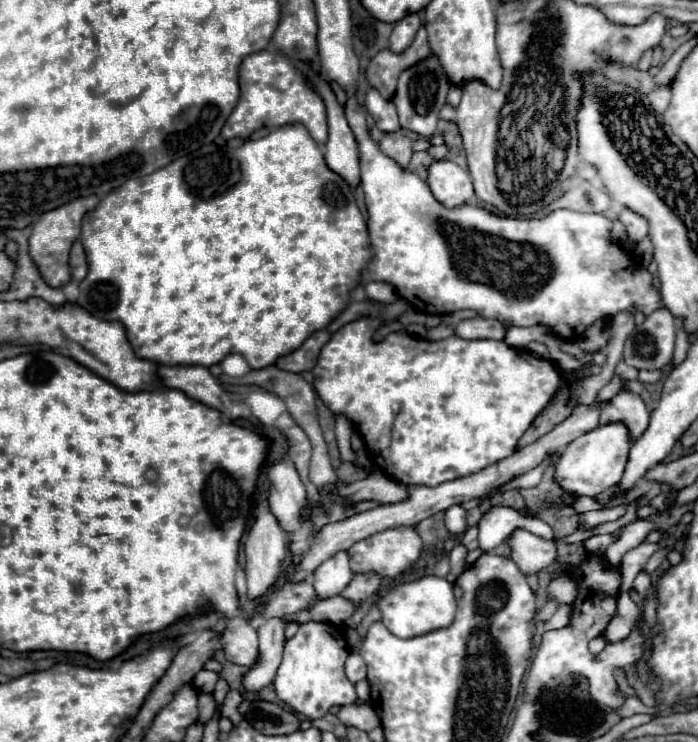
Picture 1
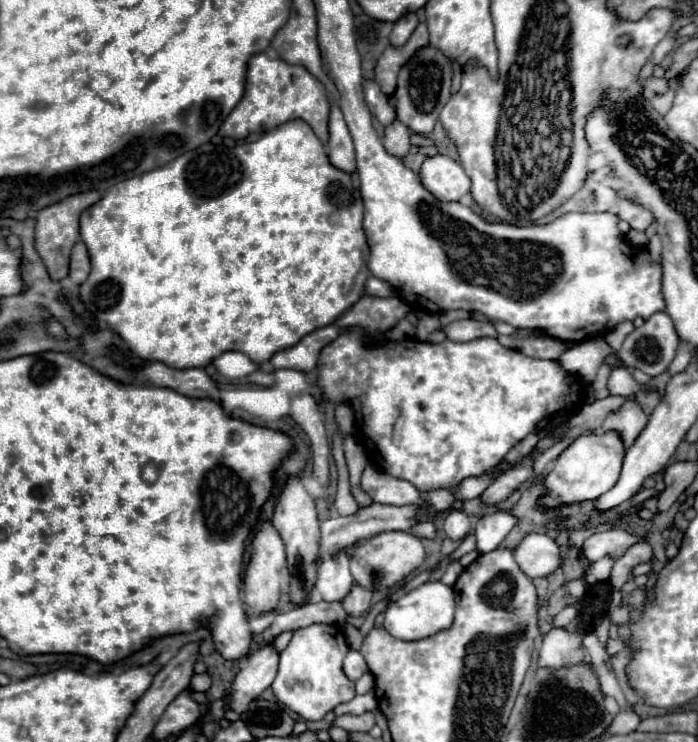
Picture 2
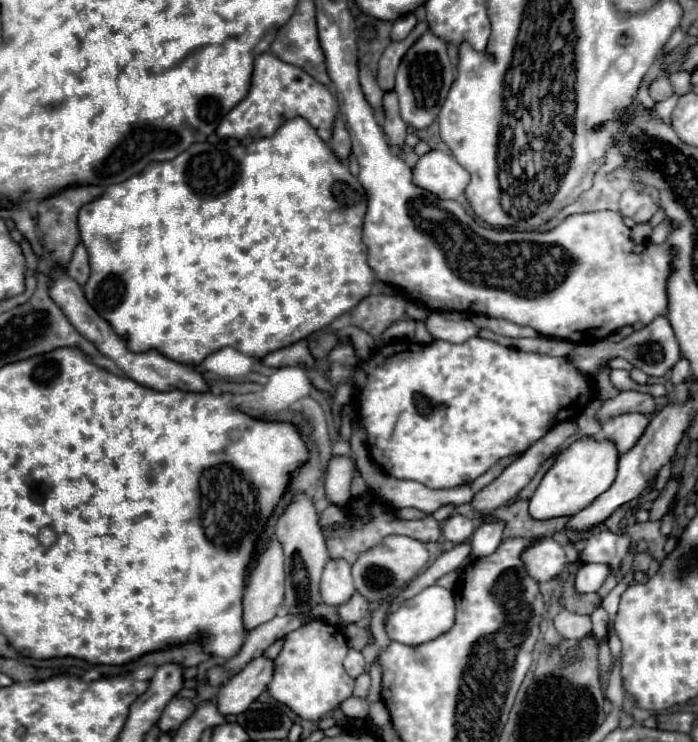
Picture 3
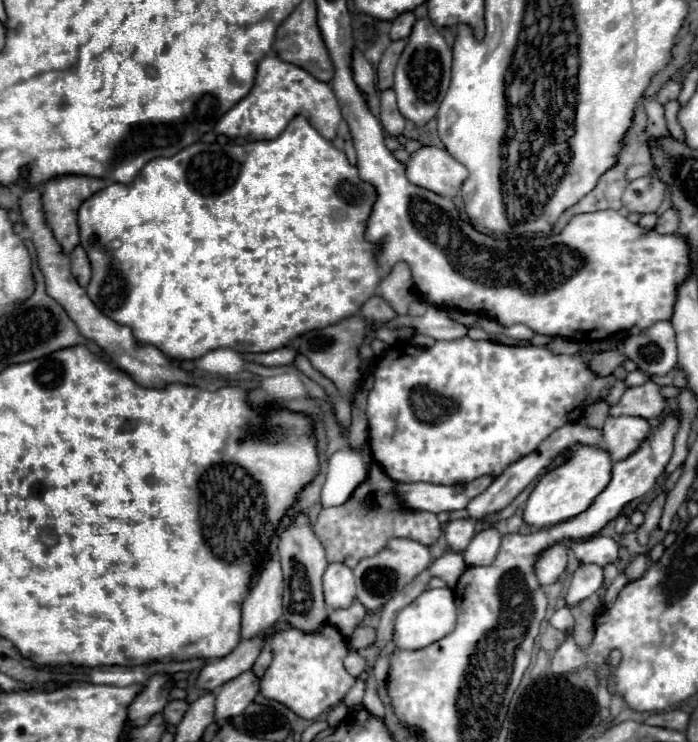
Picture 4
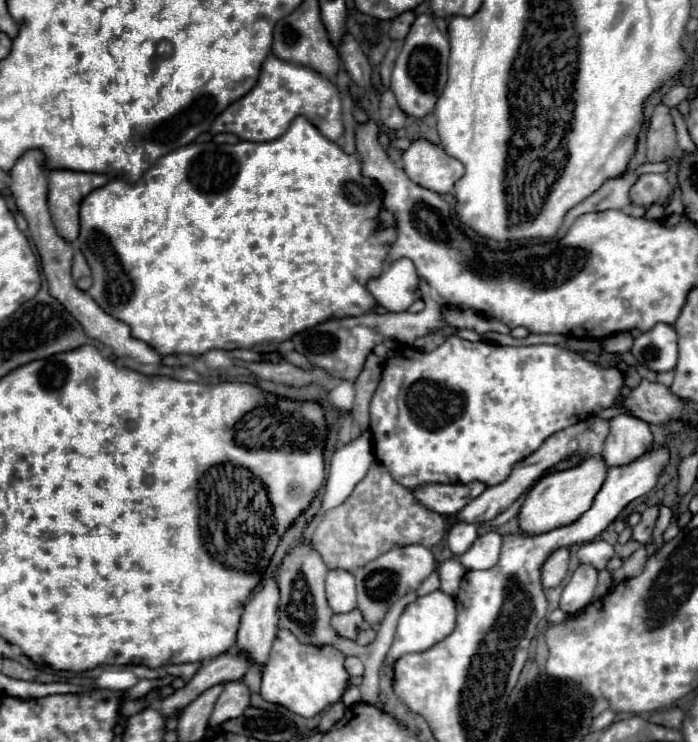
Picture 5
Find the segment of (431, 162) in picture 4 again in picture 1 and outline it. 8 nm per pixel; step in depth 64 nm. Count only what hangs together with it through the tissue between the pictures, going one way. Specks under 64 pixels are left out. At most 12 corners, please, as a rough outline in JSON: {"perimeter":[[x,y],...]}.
{"perimeter":[[450,160],[428,168],[428,186],[446,208],[474,198],[470,174]]}

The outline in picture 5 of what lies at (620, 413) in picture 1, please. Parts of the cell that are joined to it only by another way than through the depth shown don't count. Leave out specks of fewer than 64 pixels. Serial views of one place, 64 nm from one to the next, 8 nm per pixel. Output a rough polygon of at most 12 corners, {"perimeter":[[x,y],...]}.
{"perimeter":[[634,416],[610,418],[608,466],[652,448],[650,426]]}

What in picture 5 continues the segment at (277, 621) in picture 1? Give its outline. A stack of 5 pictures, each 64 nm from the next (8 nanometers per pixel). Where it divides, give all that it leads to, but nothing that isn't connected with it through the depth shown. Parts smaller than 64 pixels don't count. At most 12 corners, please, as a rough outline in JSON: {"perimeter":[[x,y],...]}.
{"perimeter":[[242,680],[226,682],[216,700],[210,726],[242,716],[250,688]]}

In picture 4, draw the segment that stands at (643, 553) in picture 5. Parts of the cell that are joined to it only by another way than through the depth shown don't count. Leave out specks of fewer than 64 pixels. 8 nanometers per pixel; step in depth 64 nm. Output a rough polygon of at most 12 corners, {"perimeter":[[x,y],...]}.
{"perimeter":[[638,556],[626,568],[630,580],[638,580],[648,570],[648,558]]}

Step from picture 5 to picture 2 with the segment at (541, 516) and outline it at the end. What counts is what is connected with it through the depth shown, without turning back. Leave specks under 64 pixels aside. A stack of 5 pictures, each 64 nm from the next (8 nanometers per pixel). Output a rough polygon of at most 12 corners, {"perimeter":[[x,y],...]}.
{"perimeter":[[618,432],[576,438],[540,504],[596,500],[620,478]]}

